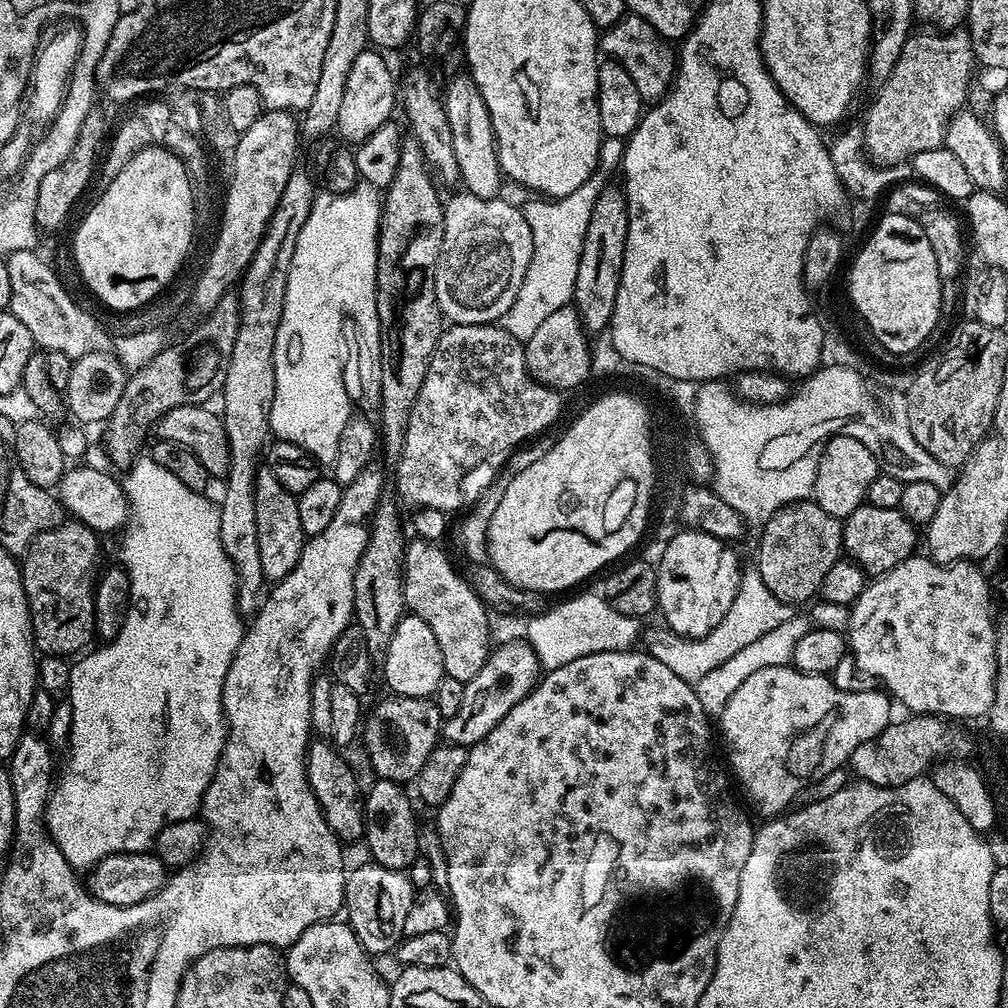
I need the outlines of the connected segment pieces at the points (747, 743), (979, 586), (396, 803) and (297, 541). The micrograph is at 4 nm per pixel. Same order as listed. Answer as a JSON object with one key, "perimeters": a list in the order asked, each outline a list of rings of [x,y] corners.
{"perimeters":[[[[788,664],[766,666],[766,670],[750,674],[746,682],[742,682],[742,686],[730,694],[730,702],[726,702],[718,717],[719,735],[721,732],[729,744],[731,775],[734,780],[736,775],[737,782],[744,787],[745,794],[752,799],[753,806],[764,818],[775,818],[789,807],[787,804],[803,788],[838,771],[843,764],[845,767],[862,742],[870,742],[870,738],[882,734],[882,730],[886,730],[886,726],[894,720],[891,703],[893,701],[889,693],[884,690],[847,692],[838,690],[838,686],[834,686],[828,676],[806,674]]],[[[914,554],[885,576],[875,577],[851,605],[846,633],[850,655],[866,675],[882,682],[897,701],[900,699],[909,713],[941,718],[987,717],[994,702],[996,681],[996,626],[988,580],[975,568],[975,563],[945,566],[920,555]]],[[[373,779],[372,789],[367,789],[364,801],[364,834],[368,848],[372,851],[371,859],[387,868],[408,869],[420,855],[418,838],[420,828],[416,824],[416,812],[404,793],[405,785],[394,780]]],[[[266,466],[256,473],[256,513],[258,514],[258,558],[262,562],[262,574],[265,581],[275,582],[286,578],[298,566],[306,537],[302,530],[302,521],[298,518],[298,499],[287,492],[274,478]]]]}

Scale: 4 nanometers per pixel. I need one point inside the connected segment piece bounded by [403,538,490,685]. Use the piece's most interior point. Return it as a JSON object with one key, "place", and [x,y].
{"place":[434,590]}

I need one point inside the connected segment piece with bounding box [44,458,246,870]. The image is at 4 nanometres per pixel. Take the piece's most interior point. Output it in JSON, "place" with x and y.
{"place":[148,728]}

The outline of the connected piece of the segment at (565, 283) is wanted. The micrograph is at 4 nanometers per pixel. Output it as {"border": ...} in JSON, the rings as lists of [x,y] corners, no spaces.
{"border":[[[593,174],[583,186],[574,190],[574,194],[559,198],[532,198],[536,200],[523,205],[522,211],[534,238],[534,254],[530,258],[522,290],[518,290],[518,298],[514,298],[510,311],[544,312],[544,316],[550,318],[554,310],[562,310],[572,304],[586,226],[590,226],[594,202],[605,187],[606,180],[600,174]]]}

